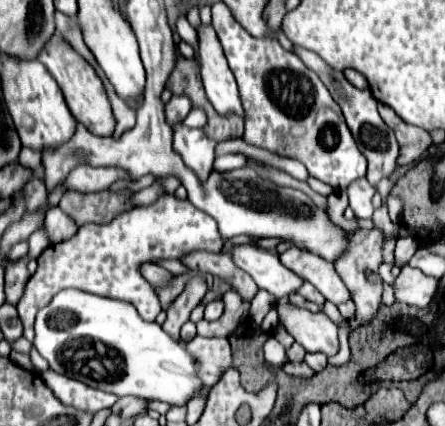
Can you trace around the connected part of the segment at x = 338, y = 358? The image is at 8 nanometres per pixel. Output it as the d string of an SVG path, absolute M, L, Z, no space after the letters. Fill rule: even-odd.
M348 321L346 322L346 324L338 326L340 349L335 356L328 358L328 363L330 363L331 365L343 365L347 363L351 358L351 350L350 350L350 345L348 342L348 335L347 335L348 328L349 328Z

